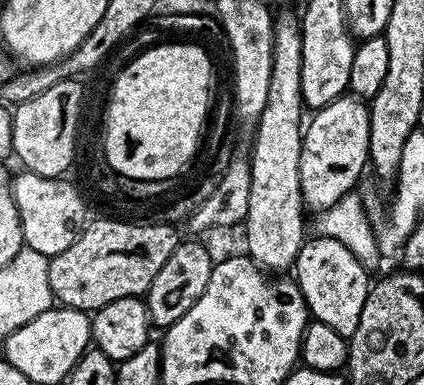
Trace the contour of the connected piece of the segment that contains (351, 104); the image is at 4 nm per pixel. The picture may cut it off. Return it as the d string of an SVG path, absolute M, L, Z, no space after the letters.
M353 94L341 96L328 106L317 109L309 117L302 133L302 149L300 150L300 190L302 203L307 209L315 208L315 213L322 213L334 203L340 202L346 195L353 193L358 187L358 179L362 171L368 168L370 158L370 110L365 99Z

